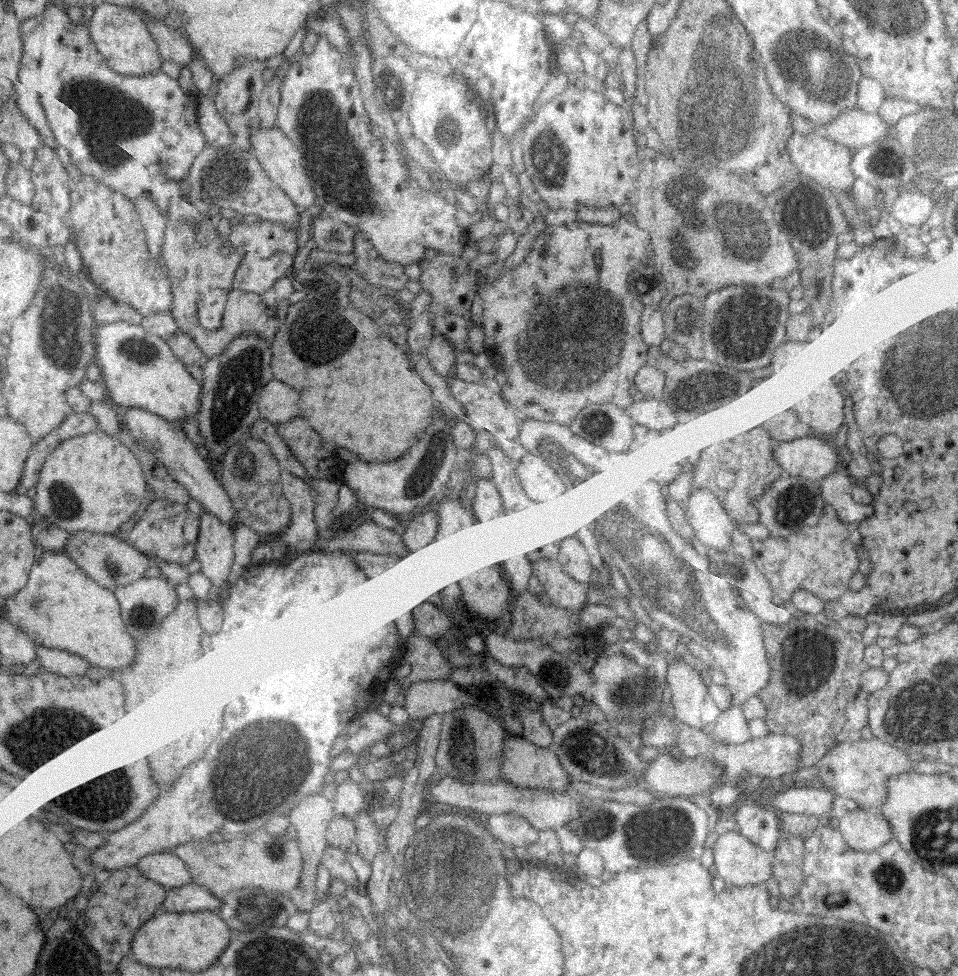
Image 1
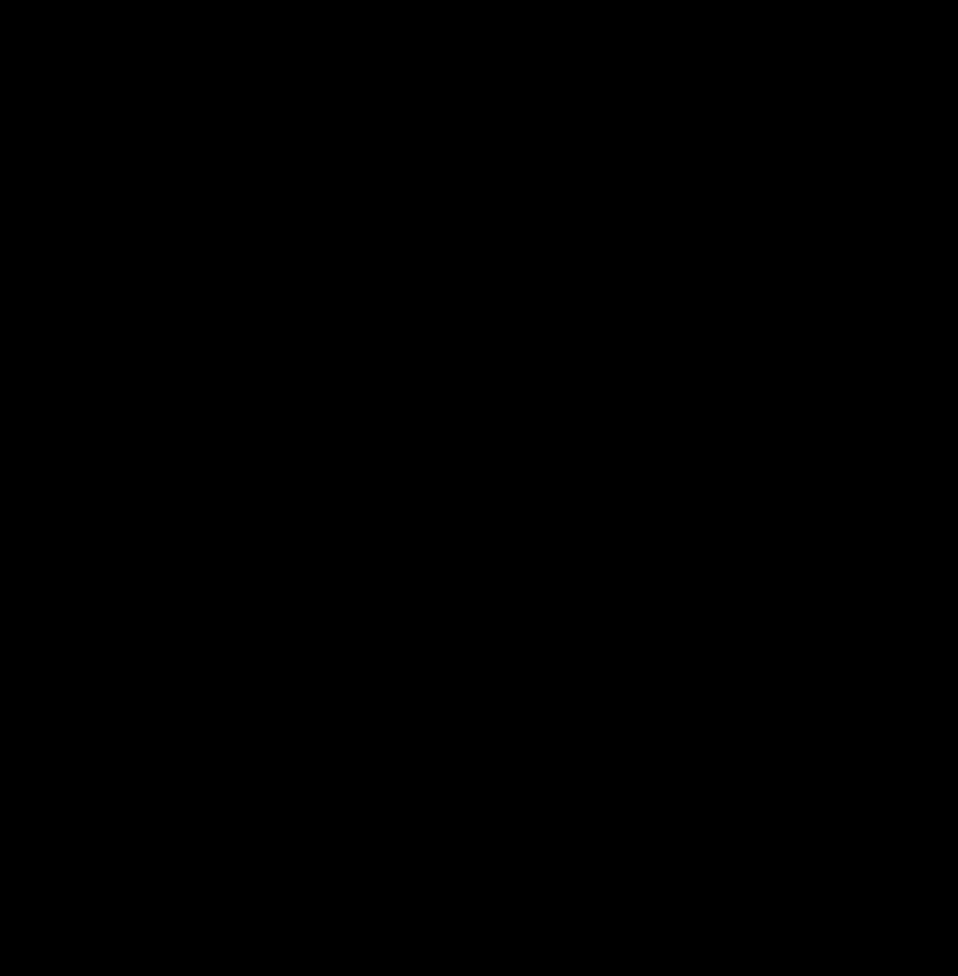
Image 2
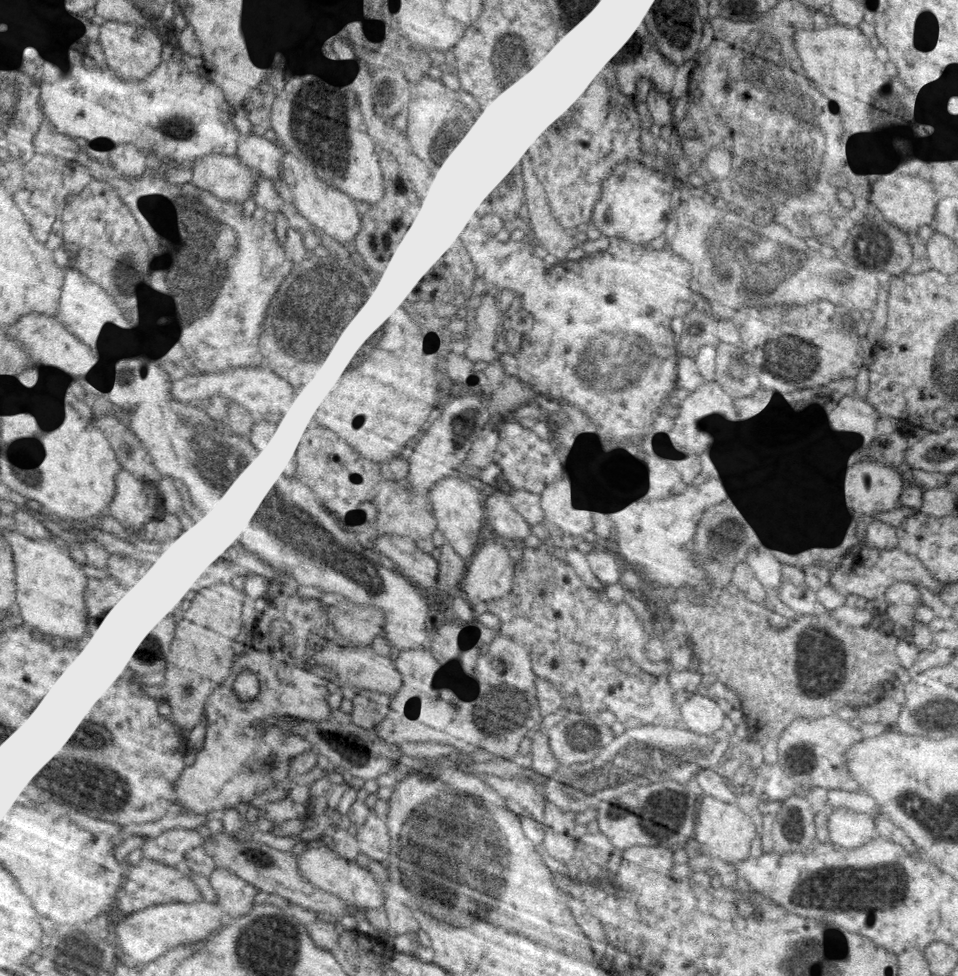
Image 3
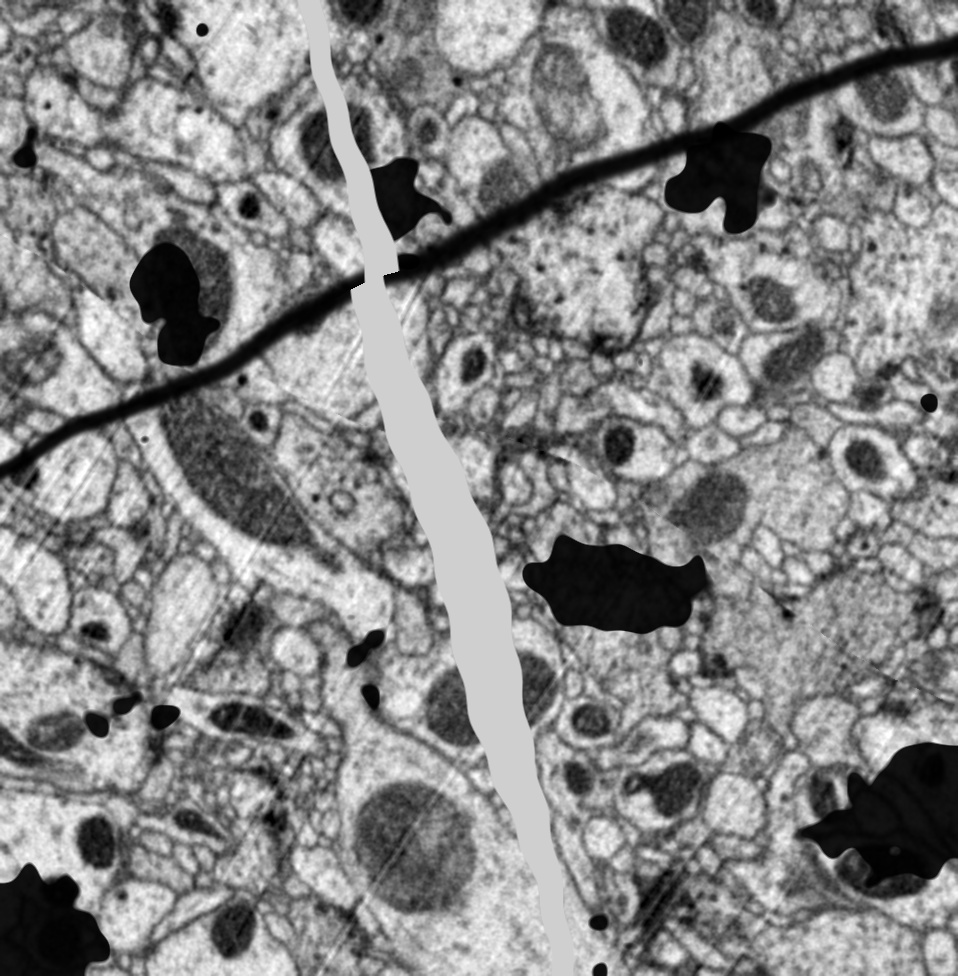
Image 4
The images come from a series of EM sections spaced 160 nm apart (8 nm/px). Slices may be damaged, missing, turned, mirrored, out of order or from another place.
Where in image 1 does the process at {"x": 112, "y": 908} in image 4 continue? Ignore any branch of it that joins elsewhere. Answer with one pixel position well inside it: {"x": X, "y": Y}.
{"x": 188, "y": 942}

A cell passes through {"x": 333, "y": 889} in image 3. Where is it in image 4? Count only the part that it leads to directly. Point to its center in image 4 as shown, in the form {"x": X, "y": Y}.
{"x": 319, "y": 869}

